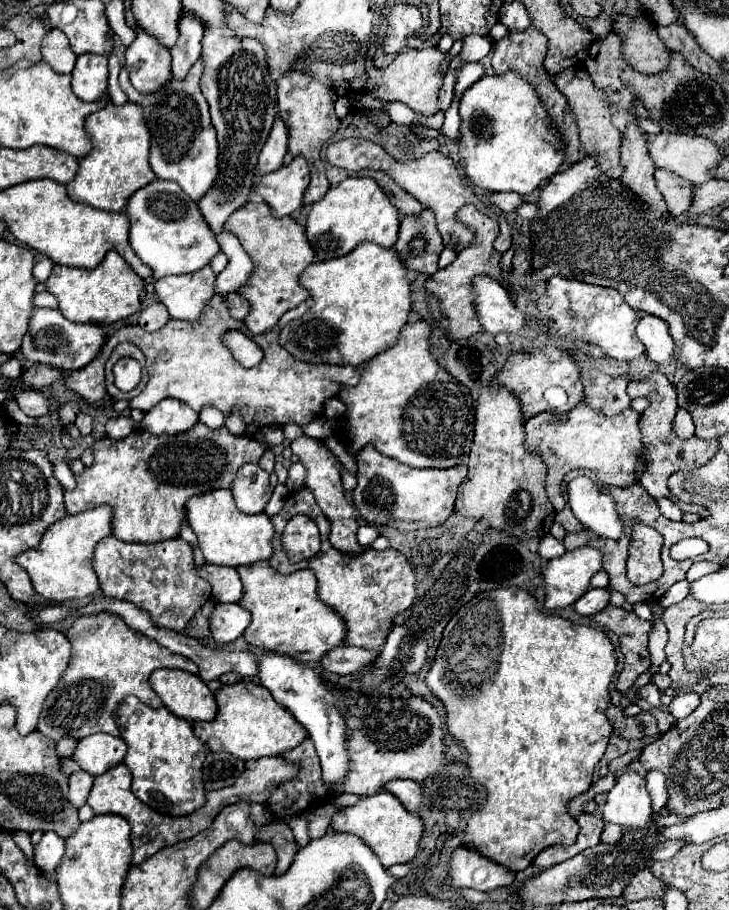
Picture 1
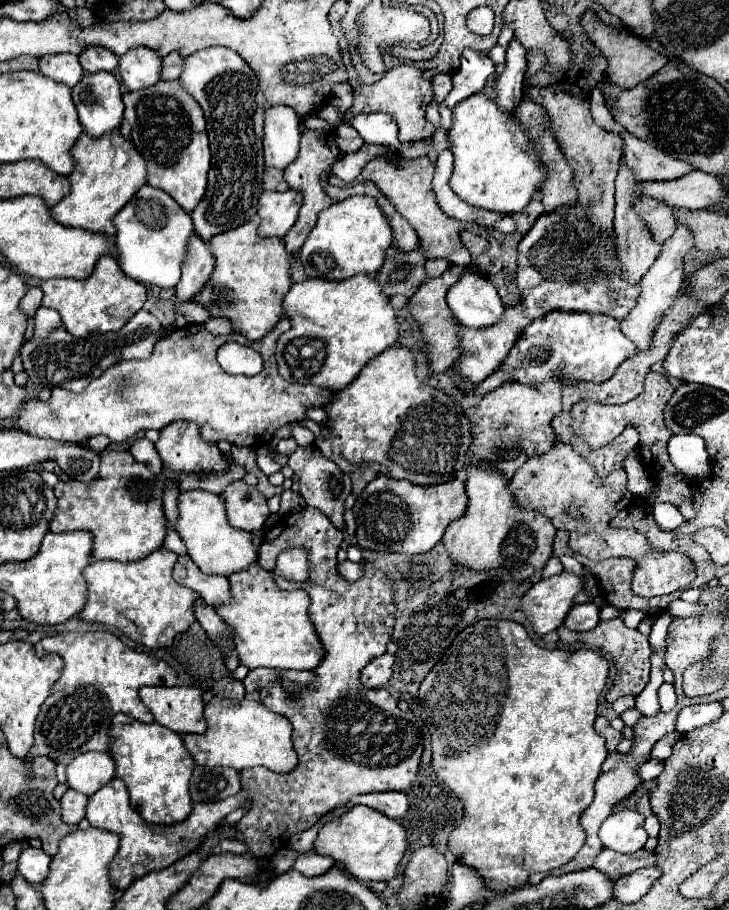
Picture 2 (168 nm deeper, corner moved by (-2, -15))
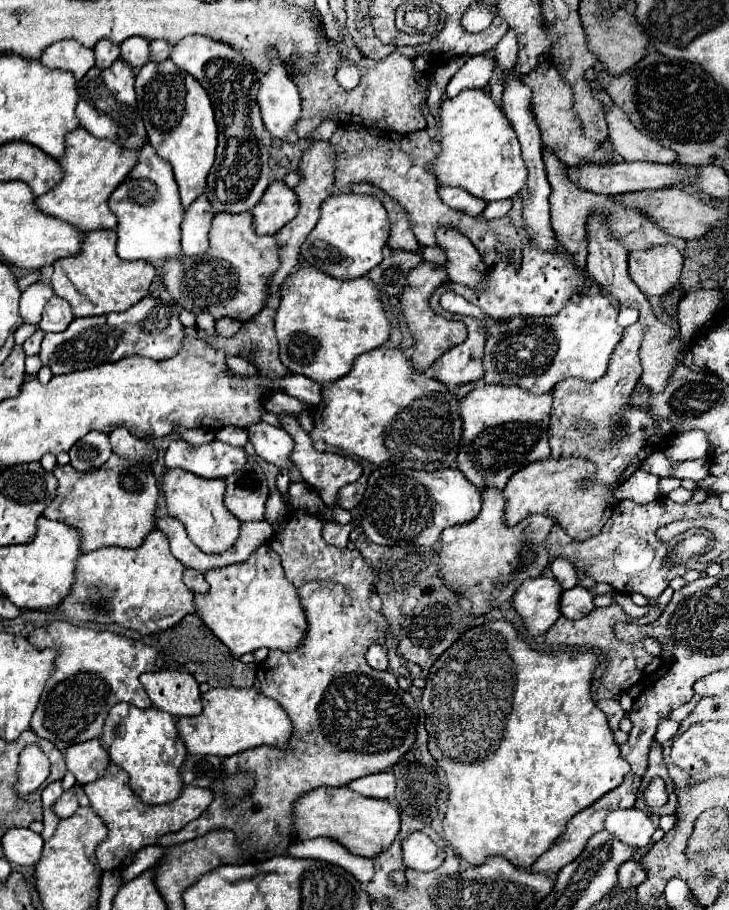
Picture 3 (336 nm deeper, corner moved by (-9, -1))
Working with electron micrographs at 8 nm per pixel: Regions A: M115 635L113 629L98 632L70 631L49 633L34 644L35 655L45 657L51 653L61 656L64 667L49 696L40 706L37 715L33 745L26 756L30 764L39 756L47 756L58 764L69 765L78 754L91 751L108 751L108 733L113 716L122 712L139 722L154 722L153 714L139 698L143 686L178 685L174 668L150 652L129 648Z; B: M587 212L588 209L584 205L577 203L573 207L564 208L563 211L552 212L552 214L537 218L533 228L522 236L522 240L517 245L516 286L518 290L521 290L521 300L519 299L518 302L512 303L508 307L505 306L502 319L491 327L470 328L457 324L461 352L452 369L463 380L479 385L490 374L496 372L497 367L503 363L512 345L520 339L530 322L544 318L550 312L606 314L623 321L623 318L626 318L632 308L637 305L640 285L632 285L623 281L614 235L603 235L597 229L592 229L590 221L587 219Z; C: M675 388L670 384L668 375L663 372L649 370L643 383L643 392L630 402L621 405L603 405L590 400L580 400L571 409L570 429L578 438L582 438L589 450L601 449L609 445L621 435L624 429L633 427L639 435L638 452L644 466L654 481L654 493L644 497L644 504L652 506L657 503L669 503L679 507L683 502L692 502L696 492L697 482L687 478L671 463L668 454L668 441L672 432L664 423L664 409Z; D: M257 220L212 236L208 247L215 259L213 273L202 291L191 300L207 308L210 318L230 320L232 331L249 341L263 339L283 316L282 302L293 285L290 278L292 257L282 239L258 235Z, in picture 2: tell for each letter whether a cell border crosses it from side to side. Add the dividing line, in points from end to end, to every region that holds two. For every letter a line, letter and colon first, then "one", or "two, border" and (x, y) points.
A: one
B: one
C: one
D: one

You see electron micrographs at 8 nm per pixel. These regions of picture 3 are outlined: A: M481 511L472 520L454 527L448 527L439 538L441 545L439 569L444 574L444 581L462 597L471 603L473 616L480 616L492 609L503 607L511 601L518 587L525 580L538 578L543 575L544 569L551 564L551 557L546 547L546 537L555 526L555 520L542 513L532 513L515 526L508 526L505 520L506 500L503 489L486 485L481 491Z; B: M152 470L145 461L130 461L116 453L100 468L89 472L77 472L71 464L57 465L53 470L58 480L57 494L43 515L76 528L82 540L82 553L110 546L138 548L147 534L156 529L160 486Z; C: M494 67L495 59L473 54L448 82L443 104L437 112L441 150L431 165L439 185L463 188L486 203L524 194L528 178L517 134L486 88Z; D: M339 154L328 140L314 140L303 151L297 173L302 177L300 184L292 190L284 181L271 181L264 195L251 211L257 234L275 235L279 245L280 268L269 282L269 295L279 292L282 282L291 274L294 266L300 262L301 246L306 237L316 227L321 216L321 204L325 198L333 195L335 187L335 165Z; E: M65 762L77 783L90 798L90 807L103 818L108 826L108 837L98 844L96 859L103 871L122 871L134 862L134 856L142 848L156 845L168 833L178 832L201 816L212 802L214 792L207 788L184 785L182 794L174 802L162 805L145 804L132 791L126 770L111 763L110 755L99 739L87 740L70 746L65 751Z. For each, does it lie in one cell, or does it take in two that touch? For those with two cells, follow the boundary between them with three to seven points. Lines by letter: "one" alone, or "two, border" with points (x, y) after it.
A: one
B: one
C: two, border (485, 87), (464, 89), (454, 97), (445, 98)
D: two, border (294, 189), (298, 201), (298, 211), (292, 219), (274, 234)
E: two, border (111, 763), (99, 777), (82, 786)

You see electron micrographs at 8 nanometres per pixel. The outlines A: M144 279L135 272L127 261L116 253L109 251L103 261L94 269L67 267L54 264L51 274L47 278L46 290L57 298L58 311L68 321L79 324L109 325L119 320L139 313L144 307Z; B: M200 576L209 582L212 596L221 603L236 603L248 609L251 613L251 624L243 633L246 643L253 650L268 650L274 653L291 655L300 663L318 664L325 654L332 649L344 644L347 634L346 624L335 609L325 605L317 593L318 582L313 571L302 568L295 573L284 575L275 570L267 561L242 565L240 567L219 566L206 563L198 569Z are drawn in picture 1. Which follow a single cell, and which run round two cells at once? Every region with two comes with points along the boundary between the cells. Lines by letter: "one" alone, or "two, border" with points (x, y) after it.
A: one
B: two, border (236, 568), (243, 589), (243, 595), (239, 601)

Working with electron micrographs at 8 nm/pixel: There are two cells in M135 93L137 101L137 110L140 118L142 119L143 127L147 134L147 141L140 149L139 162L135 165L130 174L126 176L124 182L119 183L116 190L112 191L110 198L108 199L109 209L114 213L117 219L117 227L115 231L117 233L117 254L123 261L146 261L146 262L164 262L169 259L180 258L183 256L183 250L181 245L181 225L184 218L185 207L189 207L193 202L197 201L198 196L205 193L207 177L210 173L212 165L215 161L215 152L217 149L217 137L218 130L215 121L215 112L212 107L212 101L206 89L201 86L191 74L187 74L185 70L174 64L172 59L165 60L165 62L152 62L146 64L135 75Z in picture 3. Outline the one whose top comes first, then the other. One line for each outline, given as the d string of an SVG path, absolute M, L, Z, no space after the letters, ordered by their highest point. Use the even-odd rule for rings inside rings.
M172 59L150 61L137 71L135 93L147 142L160 158L171 164L183 207L189 207L205 193L207 177L215 161L218 130L212 101L206 89Z
M145 141L139 162L108 199L109 209L117 219L117 254L123 261L164 262L183 256L181 225L184 218L178 185L170 163L155 153Z

